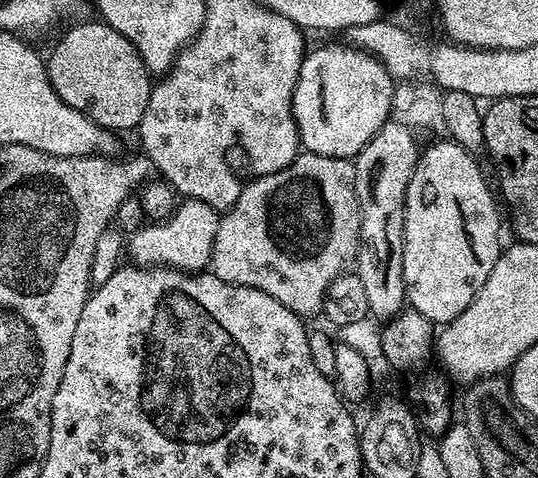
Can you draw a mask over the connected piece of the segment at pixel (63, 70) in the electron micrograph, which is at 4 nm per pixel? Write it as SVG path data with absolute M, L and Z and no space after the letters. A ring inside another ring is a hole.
M103 22L96 24L76 24L56 45L52 53L47 53L48 77L52 89L74 110L84 113L102 127L120 134L123 128L139 129L142 114L146 114L146 106L150 102L150 94L154 87L153 73L148 71L146 62L138 54L138 50L118 30L114 30Z

